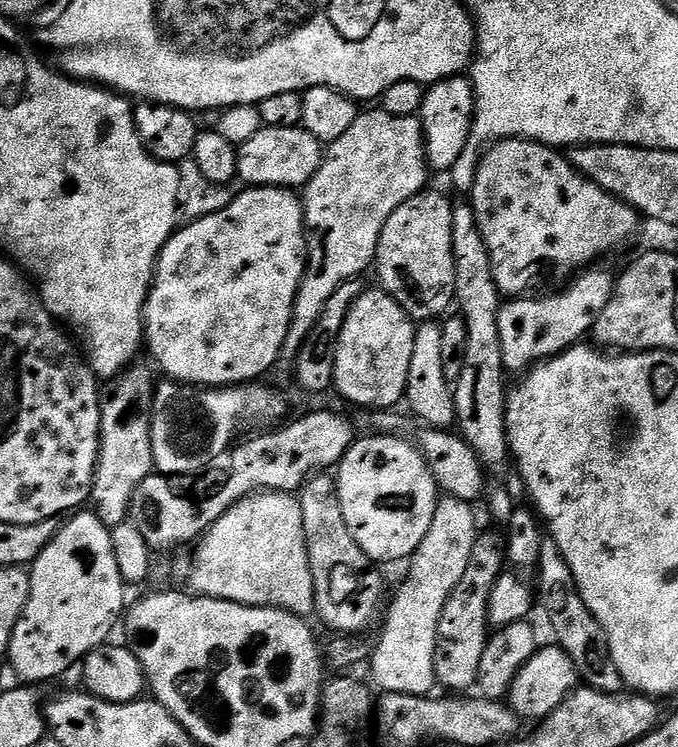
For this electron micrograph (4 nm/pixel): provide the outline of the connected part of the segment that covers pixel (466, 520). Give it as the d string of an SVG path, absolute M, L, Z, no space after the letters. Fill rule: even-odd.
M453 496L437 499L434 522L430 522L426 538L422 538L418 550L410 558L408 577L388 610L384 633L380 641L375 641L372 650L372 676L376 679L375 687L380 687L381 693L426 696L437 687L434 654L438 618L442 618L442 606L446 606L454 586L458 586L458 578L462 578L470 562L470 550L474 550L478 527L472 508L469 501Z

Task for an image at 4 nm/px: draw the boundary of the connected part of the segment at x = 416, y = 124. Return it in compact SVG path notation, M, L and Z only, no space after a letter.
M383 110L377 112L361 111L356 117L354 126L342 134L333 144L327 145L324 161L318 166L314 178L304 185L302 199L304 201L304 226L308 238L308 267L294 302L290 330L286 334L286 342L280 351L280 360L295 365L298 354L306 342L306 338L318 326L324 313L326 302L338 286L363 277L364 271L373 267L378 238L382 238L382 226L386 226L386 218L402 206L410 198L425 191L424 184L430 177L428 159L424 149L424 128L416 116L395 116Z

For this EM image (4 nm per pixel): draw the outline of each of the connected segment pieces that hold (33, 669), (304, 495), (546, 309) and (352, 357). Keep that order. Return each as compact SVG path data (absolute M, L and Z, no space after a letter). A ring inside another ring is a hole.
M92 510L77 511L61 523L55 538L30 565L30 575L32 578L30 598L26 602L24 612L18 618L18 626L14 626L6 660L7 663L12 663L12 668L20 679L17 681L28 686L41 686L40 684L46 683L47 680L58 679L75 664L77 667L95 648L109 643L111 636L108 635L115 630L119 620L121 623L126 612L126 603L124 604L126 585L122 574L118 574L112 533Z
M314 474L300 489L298 499L302 506L302 526L308 539L308 557L314 578L315 615L320 616L326 627L333 628L333 633L367 633L384 596L384 580L380 577L381 569L364 553L362 546L354 542L350 526L346 526L342 502L338 502L335 475Z
M592 266L581 271L565 292L556 292L541 300L512 298L501 303L498 334L502 338L502 362L509 373L527 373L536 365L581 343L585 339L584 335L587 332L589 335L595 329L596 320L602 310L606 310L617 282L615 275L611 276L606 269L600 267L604 266Z
M365 290L352 303L352 309L346 314L342 334L336 347L334 362L334 388L340 391L352 404L361 404L364 410L392 410L396 403L404 400L404 391L410 374L410 358L414 355L414 338L417 325L411 316L407 316L399 302L383 290Z

